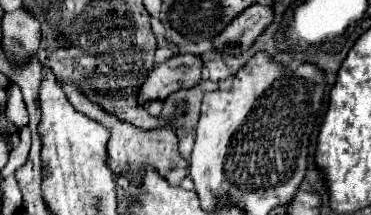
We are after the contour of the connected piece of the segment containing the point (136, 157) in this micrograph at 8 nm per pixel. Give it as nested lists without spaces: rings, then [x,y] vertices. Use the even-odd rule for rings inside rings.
[[[58,82],[60,86],[62,86],[62,90],[66,92],[66,96],[68,96],[68,100],[72,102],[72,106],[78,110],[78,112],[82,112],[82,114],[86,114],[88,118],[92,118],[92,120],[96,120],[96,122],[100,122],[100,124],[104,124],[104,126],[108,126],[110,130],[112,130],[112,138],[108,140],[108,146],[106,146],[106,152],[108,152],[108,166],[114,170],[114,172],[130,172],[130,176],[132,176],[132,180],[134,180],[134,184],[140,184],[140,178],[142,178],[142,172],[144,172],[144,166],[154,166],[172,186],[178,186],[180,184],[180,180],[186,176],[186,168],[188,168],[188,164],[184,162],[184,158],[180,156],[180,150],[178,150],[178,138],[172,134],[172,130],[168,130],[168,128],[154,128],[154,130],[140,130],[140,128],[136,128],[136,126],[132,126],[132,124],[126,124],[126,122],[120,122],[116,116],[112,116],[112,114],[108,114],[108,112],[104,112],[98,104],[94,104],[94,102],[90,102],[86,96],[84,96],[84,92],[78,88],[78,86],[70,86],[70,84],[62,84],[62,82]]]

